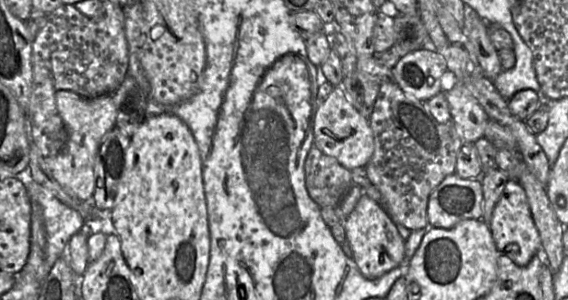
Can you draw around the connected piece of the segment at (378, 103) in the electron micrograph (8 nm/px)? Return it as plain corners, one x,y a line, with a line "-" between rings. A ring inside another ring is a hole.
390,82
382,83
380,85
379,93
377,95
373,111
369,117
369,123
374,137
374,152
365,168
367,171
368,178
370,179
372,185
374,185
381,194
381,197
384,202
383,204
384,209
386,210
386,212
388,213
388,215
390,216
394,223
402,224
404,227
408,228
411,231
428,227
429,224
427,218
427,207
429,196
431,192
434,190
434,188
437,187
437,185
439,185
445,177
455,173
457,155
463,144
463,141
458,135
452,119
451,121
444,124
437,122
424,102
416,99
413,96
407,96
401,90
401,88
398,86
396,82

